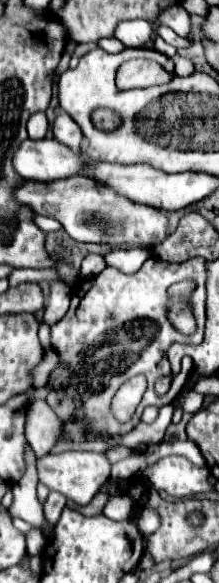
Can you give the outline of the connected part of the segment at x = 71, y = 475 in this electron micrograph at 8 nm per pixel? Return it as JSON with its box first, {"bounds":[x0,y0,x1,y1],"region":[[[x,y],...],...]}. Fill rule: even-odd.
{"bounds":[37,451,109,505],"region":[[[63,451],[63,453],[49,453],[45,457],[37,459],[37,471],[39,481],[49,491],[59,491],[67,499],[75,501],[77,505],[87,505],[93,495],[99,491],[99,487],[109,479],[109,461],[103,453],[89,453],[89,451]]]}

